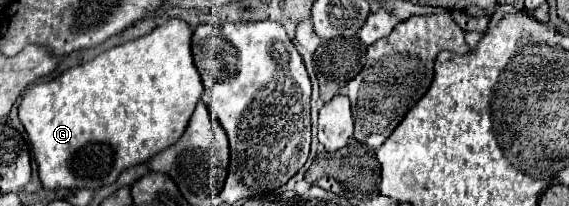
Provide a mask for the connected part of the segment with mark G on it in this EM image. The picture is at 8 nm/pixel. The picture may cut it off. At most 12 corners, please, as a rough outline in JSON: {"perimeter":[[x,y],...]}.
{"perimeter":[[171,18],[31,86],[49,190],[113,184],[185,132],[203,82]]}

